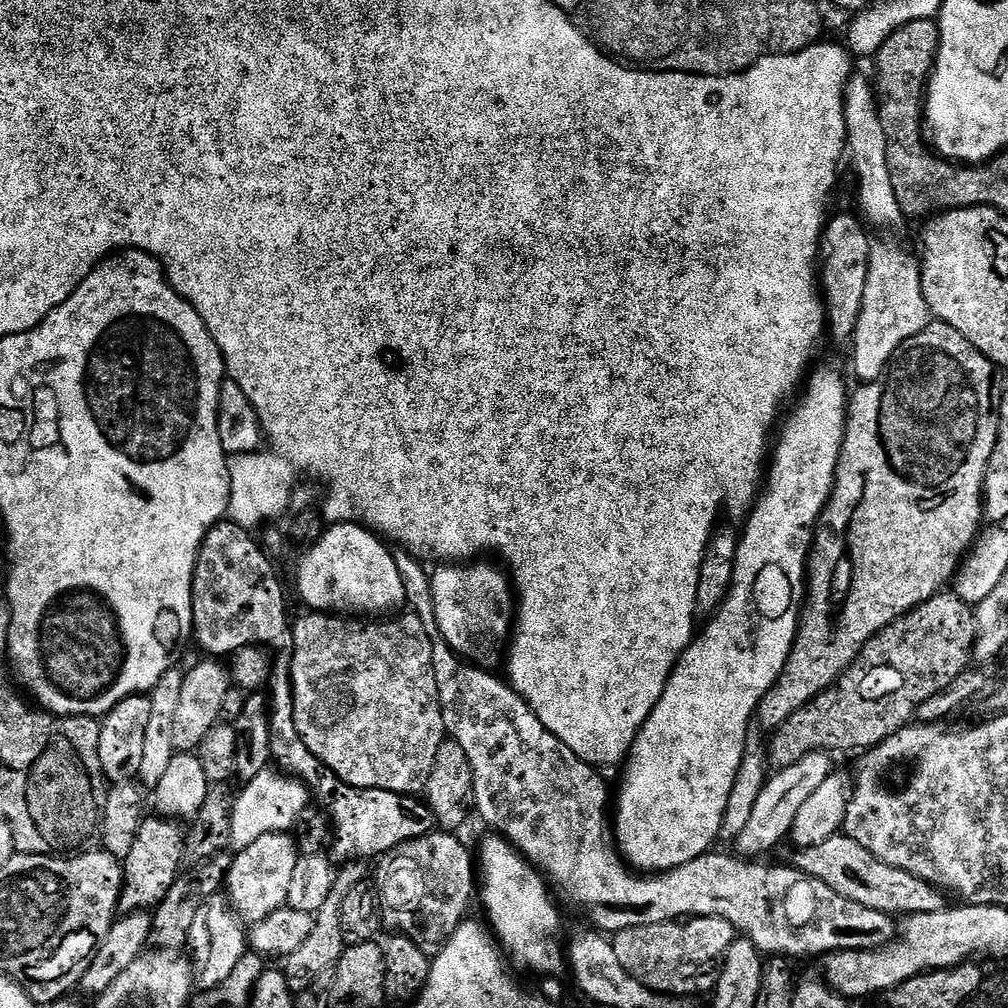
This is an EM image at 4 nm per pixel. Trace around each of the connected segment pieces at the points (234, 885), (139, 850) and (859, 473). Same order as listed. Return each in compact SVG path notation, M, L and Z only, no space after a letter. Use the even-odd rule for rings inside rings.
M275 832L258 838L251 846L239 849L232 856L232 865L226 877L226 895L233 912L240 917L245 925L251 926L262 922L262 918L268 918L274 914L274 910L285 907L290 894L290 878L294 878L294 866L298 859L297 841L291 835Z
M155 814L149 815L140 823L138 838L134 838L134 847L122 861L124 883L118 903L121 913L155 909L162 898L166 898L170 886L174 886L184 861L184 832L176 824L179 823L175 819L161 818Z
M933 319L918 334L906 338L902 346L890 358L884 375L879 380L864 382L859 385L856 393L851 393L846 404L846 419L844 421L844 441L840 450L840 457L836 466L836 480L832 483L832 492L828 496L828 505L820 515L820 521L816 524L816 531L812 538L812 551L808 554L808 571L806 573L806 595L803 598L800 610L800 621L796 627L796 641L790 650L790 658L782 670L779 678L774 682L770 690L760 700L760 707L756 709L754 716L761 729L775 730L790 718L802 706L806 706L818 694L835 684L836 679L860 657L860 651L870 642L870 638L881 632L887 624L893 624L899 616L911 612L920 604L927 602L935 592L941 591L944 584L953 579L960 561L964 559L969 548L972 547L984 520L984 479L986 478L986 466L990 462L990 454L994 454L994 446L998 438L998 426L1000 425L1000 382L1001 377L996 376L998 365L985 358L977 348L954 326L943 324L941 320ZM978 396L984 400L984 424L978 424L976 414Z

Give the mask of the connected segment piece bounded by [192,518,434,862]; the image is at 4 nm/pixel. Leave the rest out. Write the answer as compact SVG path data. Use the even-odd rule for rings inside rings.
M227 518L215 524L206 534L192 571L194 640L208 654L233 654L242 647L252 645L263 646L273 653L280 652L274 656L271 677L266 684L270 693L270 756L274 764L276 760L277 769L303 780L309 789L316 790L320 784L321 798L332 803L330 820L334 825L334 839L330 844L330 856L333 861L355 861L360 858L358 856L379 858L393 848L417 840L419 836L427 836L434 828L432 812L427 803L421 802L415 795L373 788L351 789L347 786L341 787L341 792L331 792L332 784L337 783L336 776L317 756L310 754L294 722L292 629L288 620L288 604L284 601L284 588L276 577L275 566L264 557L263 550L256 545L252 536L255 535L249 529L233 524Z

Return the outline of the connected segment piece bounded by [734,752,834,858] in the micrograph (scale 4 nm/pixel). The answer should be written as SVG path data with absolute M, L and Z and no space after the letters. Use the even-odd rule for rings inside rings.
M811 752L806 758L798 758L794 766L786 766L773 771L762 786L762 794L758 794L758 802L754 802L754 810L742 826L740 832L735 833L735 851L744 858L760 858L763 852L768 852L780 839L787 837L792 830L794 818L798 816L798 810L802 810L806 798L826 782L826 778L834 771L833 757L827 752Z

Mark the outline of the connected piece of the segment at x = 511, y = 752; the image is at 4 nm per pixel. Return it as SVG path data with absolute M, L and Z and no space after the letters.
M407 558L397 559L398 574L402 578L402 590L404 591L404 599L411 615L417 616L422 621L422 627L426 630L426 635L430 638L430 646L434 654L434 678L438 682L438 698L440 699L440 710L444 719L445 733L451 739L458 742L458 746L462 746L462 750L466 750L466 758L470 758L470 770L474 774L474 805L475 815L481 816L486 823L489 824L493 833L499 834L536 869L537 872L546 877L547 883L551 885L557 893L561 892L570 903L576 908L581 908L590 919L593 920L595 927L604 934L615 934L633 928L634 926L654 926L662 922L670 922L671 920L683 921L685 918L694 916L721 916L731 922L736 927L737 933L743 934L747 939L752 941L755 948L762 954L768 956L786 956L789 958L797 958L796 956L816 956L819 952L823 954L831 954L846 948L854 948L857 950L867 950L870 948L881 948L883 944L887 944L893 939L898 932L898 924L891 916L887 916L885 912L878 910L870 910L866 906L858 906L858 902L850 902L850 898L842 898L842 894L838 894L834 890L830 890L830 886L826 886L826 882L821 880L813 880L806 878L804 873L795 866L789 868L767 868L766 865L760 864L764 862L745 862L743 859L732 856L712 856L713 854L705 854L694 858L694 862L686 862L677 868L671 868L668 872L657 872L655 874L637 874L630 870L623 856L620 855L615 843L614 832L610 827L610 792L608 796L608 784L599 776L597 769L593 765L588 764L584 760L574 754L574 750L570 750L570 746L566 746L554 734L550 734L550 730L546 730L546 726L542 726L542 722L538 722L538 718L534 714L534 710L530 710L530 706L517 692L513 691L510 684L503 679L500 680L491 671L477 668L471 662L465 662L461 657L456 655L456 651L447 644L446 638L442 636L438 623L435 621L434 602L431 598L431 575L429 569L424 569L419 559Z

